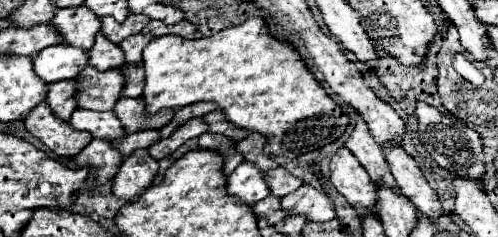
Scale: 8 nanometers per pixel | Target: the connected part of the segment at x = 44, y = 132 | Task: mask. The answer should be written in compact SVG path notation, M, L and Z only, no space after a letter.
M41 102L35 106L35 110L31 110L31 114L25 118L25 128L59 156L75 156L93 140L89 132L73 130L69 122L57 118L49 110L47 102Z

